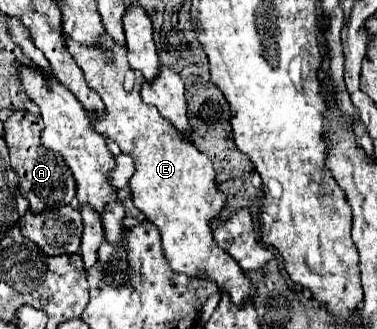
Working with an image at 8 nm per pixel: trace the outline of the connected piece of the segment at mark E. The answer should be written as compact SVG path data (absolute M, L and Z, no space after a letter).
M63 35L65 45L81 67L89 87L99 93L105 103L103 115L91 115L97 133L113 139L125 155L135 163L135 173L129 179L133 205L161 231L161 247L173 271L185 275L205 273L221 291L231 295L235 305L255 297L255 287L241 271L237 261L219 249L213 239L213 223L219 221L219 211L225 205L225 195L215 185L215 169L207 155L203 155L191 141L181 139L177 129L141 99L143 75L127 63L127 47L113 43L109 35L101 39L101 47L85 47L73 43Z

